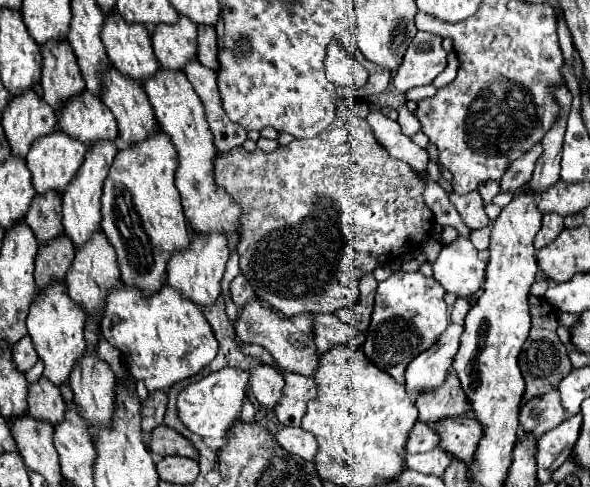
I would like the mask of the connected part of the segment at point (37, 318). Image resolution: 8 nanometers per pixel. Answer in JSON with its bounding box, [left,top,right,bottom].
[27,284,87,388]

